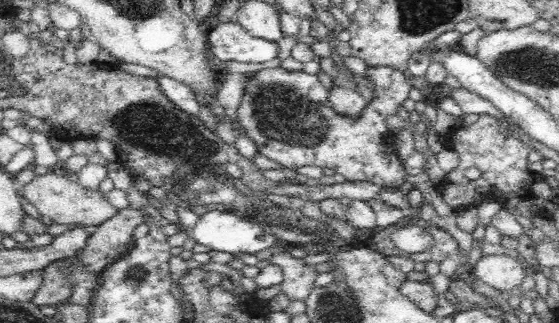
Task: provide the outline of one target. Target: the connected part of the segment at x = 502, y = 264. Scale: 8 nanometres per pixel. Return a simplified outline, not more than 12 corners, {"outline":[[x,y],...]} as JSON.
{"outline":[[483,255],[473,269],[502,295],[520,291],[518,259]]}

